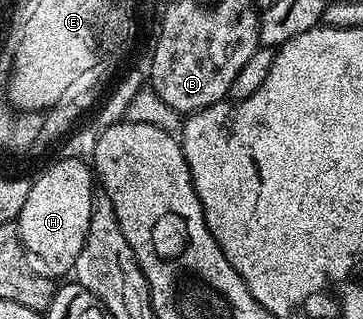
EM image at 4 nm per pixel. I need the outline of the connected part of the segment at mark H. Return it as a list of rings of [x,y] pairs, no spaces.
[[[64,155],[64,157],[60,159],[60,161],[53,162],[52,165],[49,166],[48,169],[45,170],[39,178],[34,178],[34,180],[31,181],[31,186],[29,187],[29,196],[27,196],[25,199],[25,207],[21,207],[21,211],[19,212],[19,216],[17,218],[17,224],[19,226],[19,238],[21,239],[21,243],[23,244],[23,248],[27,250],[28,254],[30,254],[30,256],[34,258],[36,262],[38,262],[37,260],[39,260],[40,263],[44,265],[44,267],[42,266],[42,268],[46,270],[46,272],[50,274],[52,278],[63,279],[59,277],[65,276],[66,273],[68,276],[68,274],[70,274],[72,270],[74,270],[75,264],[77,263],[77,255],[81,255],[81,247],[85,247],[85,243],[87,242],[87,236],[89,235],[89,219],[91,218],[91,215],[93,213],[96,196],[97,181],[93,176],[92,166],[88,164],[86,160],[70,155]]]

